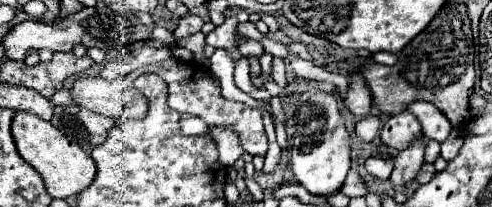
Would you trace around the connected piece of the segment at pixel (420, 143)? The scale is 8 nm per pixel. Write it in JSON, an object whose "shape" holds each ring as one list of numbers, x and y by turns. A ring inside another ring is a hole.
{"shape":[[419,135,417,139,413,139,407,149,399,151,399,155,395,157,395,167,391,173,391,183,393,185,405,185,407,181,415,179,419,167,423,165,423,151,425,151,427,139,423,135]]}

